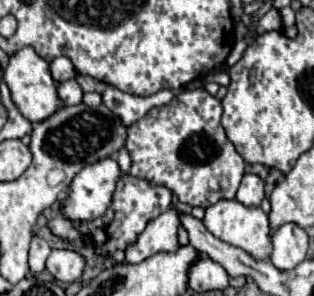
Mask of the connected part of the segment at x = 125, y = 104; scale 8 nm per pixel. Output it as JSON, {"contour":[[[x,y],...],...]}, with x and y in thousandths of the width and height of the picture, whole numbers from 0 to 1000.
{"contour":[[[344,287],[338,307],[325,314],[325,341],[350,375],[363,375],[363,389],[376,389],[389,402],[389,416],[401,429],[414,429],[420,416],[452,402],[484,361],[535,348],[567,314],[573,314],[573,297],[510,307],[510,314],[490,314],[471,328],[439,328],[439,321],[395,314],[363,287]]]}

